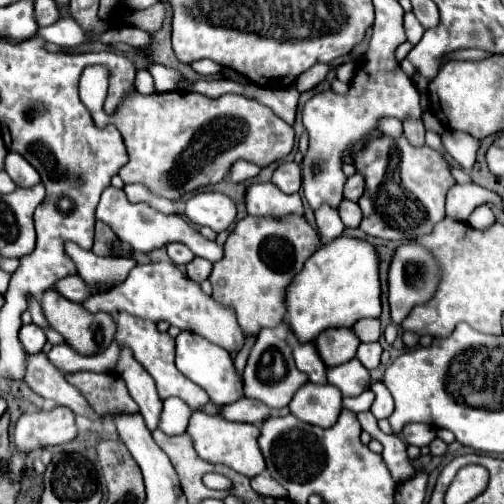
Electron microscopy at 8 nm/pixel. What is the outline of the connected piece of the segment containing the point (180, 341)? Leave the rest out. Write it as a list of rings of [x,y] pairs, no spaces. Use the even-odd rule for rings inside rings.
[[[183,331],[177,335],[177,355],[175,355],[175,365],[177,369],[191,379],[195,385],[207,391],[213,403],[217,405],[227,405],[243,397],[243,387],[241,387],[241,377],[233,369],[233,359],[225,349],[219,349],[217,345],[211,345],[205,337],[197,333]]]

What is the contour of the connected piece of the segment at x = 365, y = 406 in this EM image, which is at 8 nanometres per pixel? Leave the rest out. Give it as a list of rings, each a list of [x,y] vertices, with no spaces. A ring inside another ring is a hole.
[[[367,389],[357,397],[349,397],[347,399],[347,409],[351,409],[353,413],[361,413],[361,411],[369,411],[371,403],[373,403],[373,393]]]

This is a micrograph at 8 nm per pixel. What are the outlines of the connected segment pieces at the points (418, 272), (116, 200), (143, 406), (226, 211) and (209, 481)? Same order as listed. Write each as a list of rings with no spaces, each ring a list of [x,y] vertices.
[[[405,243],[399,245],[393,253],[391,265],[389,265],[389,273],[387,273],[387,283],[389,283],[389,307],[391,307],[391,321],[395,325],[399,325],[403,321],[403,317],[407,317],[407,313],[419,305],[425,303],[433,297],[435,293],[435,283],[439,283],[439,277],[435,273],[435,265],[433,265],[433,257],[429,253],[425,253],[423,247],[417,247],[413,243]]]
[[[111,185],[101,193],[101,201],[97,205],[97,217],[99,217],[99,221],[107,223],[119,235],[119,239],[129,243],[133,247],[133,251],[151,253],[153,249],[179,241],[179,243],[185,243],[197,257],[203,257],[211,263],[215,263],[223,257],[223,249],[215,241],[207,241],[205,237],[201,237],[199,231],[193,231],[179,215],[163,215],[145,203],[131,203],[123,195],[123,189],[115,189]]]
[[[119,347],[119,349],[121,349],[121,353],[119,353],[119,361],[115,365],[115,371],[119,373],[119,377],[123,377],[127,389],[129,389],[129,395],[139,405],[147,429],[155,431],[159,413],[163,409],[163,401],[157,397],[155,383],[151,381],[149,373],[145,373],[145,369],[135,361],[131,349],[127,349],[127,347]]]
[[[197,193],[185,203],[185,215],[195,225],[207,225],[215,233],[227,231],[235,221],[235,203],[223,193]]]
[[[205,475],[203,483],[209,489],[231,489],[231,481],[227,481],[227,477],[223,475]]]

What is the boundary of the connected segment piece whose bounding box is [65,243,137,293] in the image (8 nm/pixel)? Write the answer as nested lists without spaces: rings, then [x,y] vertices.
[[[67,243],[65,249],[75,261],[79,277],[83,277],[93,293],[123,283],[127,273],[137,265],[137,261],[129,257],[95,257],[91,251],[79,249],[75,243]]]

